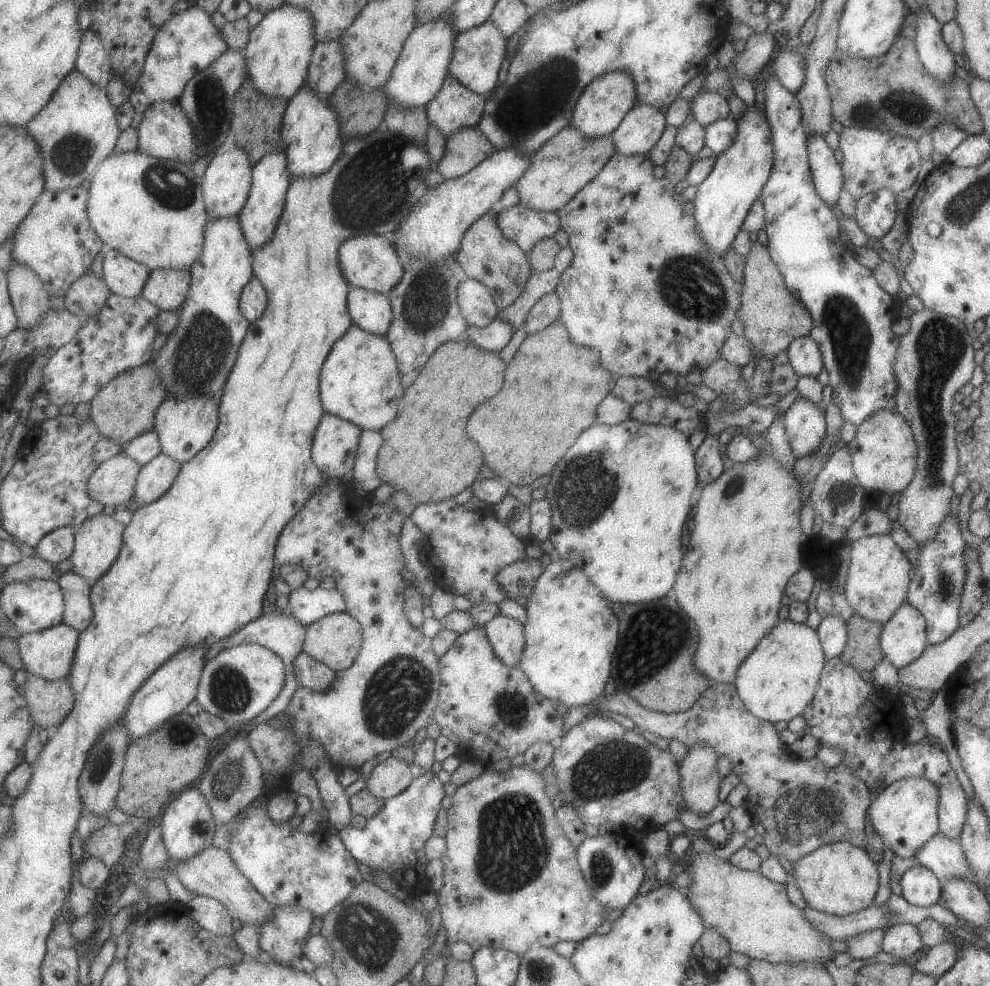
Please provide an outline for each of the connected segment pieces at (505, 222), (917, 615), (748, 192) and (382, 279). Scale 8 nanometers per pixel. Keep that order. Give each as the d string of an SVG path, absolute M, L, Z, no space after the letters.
M524 202L500 208L498 224L502 227L502 232L510 240L520 243L529 255L538 242L557 236L563 229L562 216L558 211L536 210Z
M906 602L883 624L880 646L885 658L897 669L918 660L927 647L927 622L923 614Z
M747 106L742 117L736 121L738 136L726 152L717 155L716 164L708 178L698 185L694 198L696 228L704 244L724 256L733 246L736 234L743 228L752 203L759 198L770 174L772 174L774 152L771 128L765 111L758 106Z
M364 234L360 238L350 239L342 245L342 270L353 287L390 295L401 285L406 274L397 249L398 246L382 234Z

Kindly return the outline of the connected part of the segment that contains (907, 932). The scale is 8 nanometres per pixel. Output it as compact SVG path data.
M897 924L885 931L882 952L890 954L894 960L913 961L922 952L924 946L917 926Z

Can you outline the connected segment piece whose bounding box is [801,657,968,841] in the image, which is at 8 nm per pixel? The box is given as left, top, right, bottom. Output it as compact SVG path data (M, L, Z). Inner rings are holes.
M841 657L832 658L823 666L816 694L801 714L806 722L804 734L814 736L820 747L835 746L840 748L844 752L842 764L846 768L850 768L850 772L854 772L854 776L858 776L872 793L876 793L880 786L888 788L894 782L898 782L902 778L910 778L910 776L926 778L926 780L934 782L938 786L939 830L942 834L946 834L948 839L958 841L960 834L962 834L963 826L966 824L968 799L960 784L960 780L958 780L956 771L952 768L950 758L948 758L949 750L944 748L940 742L927 736L918 742L912 742L906 736L905 740L900 738L900 742L898 742L898 736L896 734L892 736L891 729L888 730L886 724L882 724L884 718L886 718L884 710L886 710L886 706L890 706L890 696L886 695L888 695L886 691L878 689L873 683L863 680L860 673L854 670L854 667L846 666L846 663L842 662ZM884 736L890 740L890 748L886 748L888 750L886 757L884 757L884 746L886 746L886 742L884 742L886 738Z

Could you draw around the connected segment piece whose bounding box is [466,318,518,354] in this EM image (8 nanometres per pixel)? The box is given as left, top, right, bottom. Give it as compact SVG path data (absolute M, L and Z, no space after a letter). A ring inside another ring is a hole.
M498 318L486 328L471 326L466 337L484 350L500 354L512 342L517 331L510 322L506 322L504 318Z

